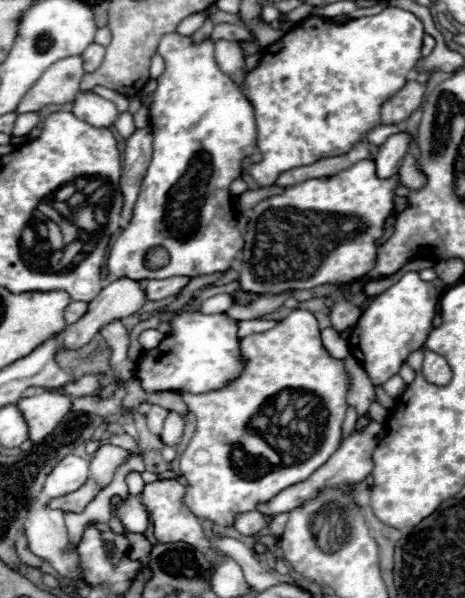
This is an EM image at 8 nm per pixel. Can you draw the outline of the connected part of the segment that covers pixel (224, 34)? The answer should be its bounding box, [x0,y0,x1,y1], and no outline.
[210,24,254,42]

